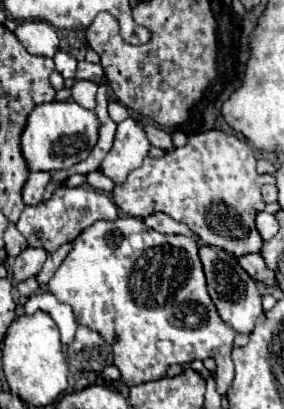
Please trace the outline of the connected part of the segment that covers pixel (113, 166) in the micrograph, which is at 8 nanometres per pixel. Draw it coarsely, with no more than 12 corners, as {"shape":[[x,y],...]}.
{"shape":[[128,116],[100,168],[122,184],[142,166],[150,140],[146,126]]}

